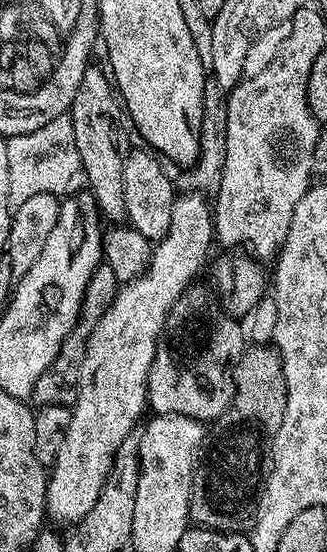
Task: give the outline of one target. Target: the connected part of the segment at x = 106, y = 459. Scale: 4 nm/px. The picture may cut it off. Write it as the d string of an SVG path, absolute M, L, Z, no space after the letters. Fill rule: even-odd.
M187 191L176 196L169 231L152 248L151 261L147 264L147 269L140 277L126 282L120 288L119 294L115 296L105 315L101 315L101 323L93 327L85 351L85 363L81 363L79 394L71 411L69 431L65 431L61 451L57 451L55 464L49 469L45 513L50 520L52 517L57 524L71 527L82 517L89 515L89 511L93 511L93 503L97 503L103 485L111 475L117 447L121 447L123 440L136 432L140 424L139 416L142 415L143 409L145 413L148 408L147 376L165 319L175 300L198 278L195 276L198 275L199 268L206 263L207 256L211 253L211 241L213 245L215 240L213 209L208 198L199 191Z

